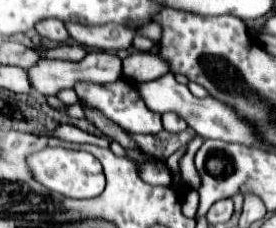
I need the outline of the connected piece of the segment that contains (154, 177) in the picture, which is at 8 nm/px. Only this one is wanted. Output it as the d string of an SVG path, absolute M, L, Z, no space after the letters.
M134 161L139 170L141 179L153 186L168 186L172 182L170 171L166 165L160 161Z

